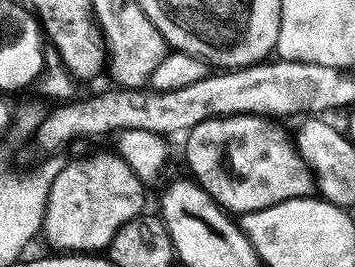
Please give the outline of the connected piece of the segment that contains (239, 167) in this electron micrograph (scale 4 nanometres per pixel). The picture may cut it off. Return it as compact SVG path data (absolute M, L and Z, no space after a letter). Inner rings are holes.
M258 116L253 121L233 121L230 117L212 117L190 129L184 138L185 161L193 172L190 173L192 180L202 189L207 190L213 196L213 200L230 214L250 213L255 211L253 205L260 205L265 209L264 191L269 189L271 182L269 177L265 177L265 173L269 173L265 165L275 159L275 154L271 150L273 145L265 141L264 132L268 125L266 118ZM264 148L268 148L269 153L265 153ZM225 177L229 177L227 191L225 191Z

